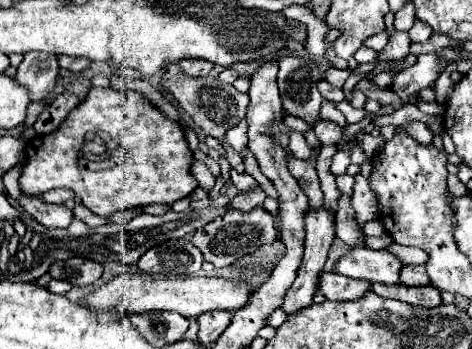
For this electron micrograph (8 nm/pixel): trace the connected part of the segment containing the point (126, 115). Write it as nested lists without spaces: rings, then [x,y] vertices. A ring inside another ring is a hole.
[[[90,87],[86,99],[74,107],[68,117],[62,121],[62,125],[48,133],[48,135],[38,135],[26,143],[26,165],[20,177],[20,189],[30,195],[42,195],[50,189],[56,187],[66,187],[72,189],[80,203],[88,207],[92,213],[100,217],[112,217],[116,211],[128,209],[128,207],[146,207],[152,203],[168,203],[172,205],[174,201],[188,197],[196,187],[198,181],[190,173],[190,163],[194,161],[194,155],[184,139],[184,131],[178,121],[168,119],[158,107],[150,103],[148,97],[144,97],[138,91],[116,91],[114,87],[102,89],[102,87]],[[86,131],[105,131],[112,136],[117,144],[117,148],[126,147],[126,157],[122,163],[113,165],[112,169],[106,171],[84,171],[78,169],[78,153],[82,149]]]

